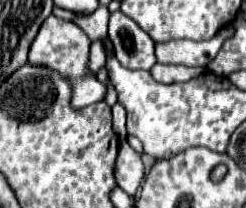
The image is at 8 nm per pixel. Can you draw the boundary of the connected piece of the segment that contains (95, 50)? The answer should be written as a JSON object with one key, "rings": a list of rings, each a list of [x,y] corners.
{"rings":[[[93,41],[91,43],[91,55],[89,55],[89,59],[91,59],[89,67],[95,69],[95,73],[97,73],[99,67],[105,65],[105,49],[103,49],[103,43],[101,41]]]}

